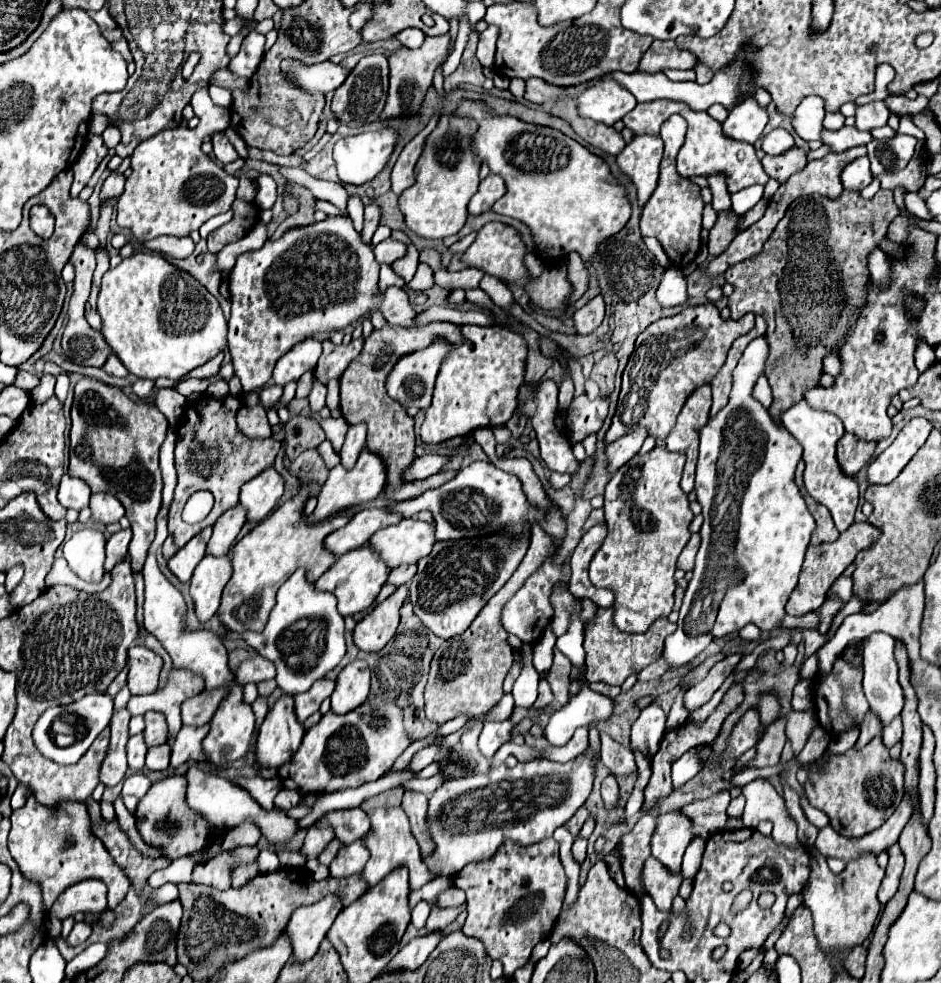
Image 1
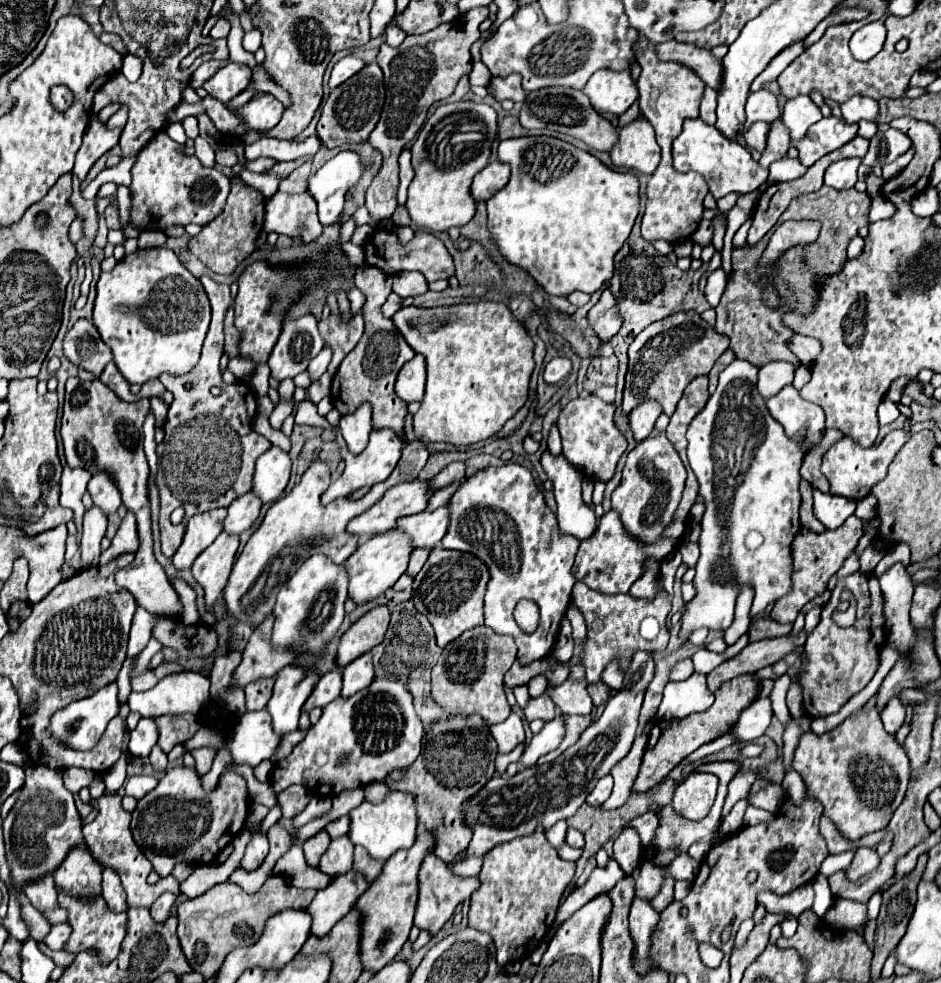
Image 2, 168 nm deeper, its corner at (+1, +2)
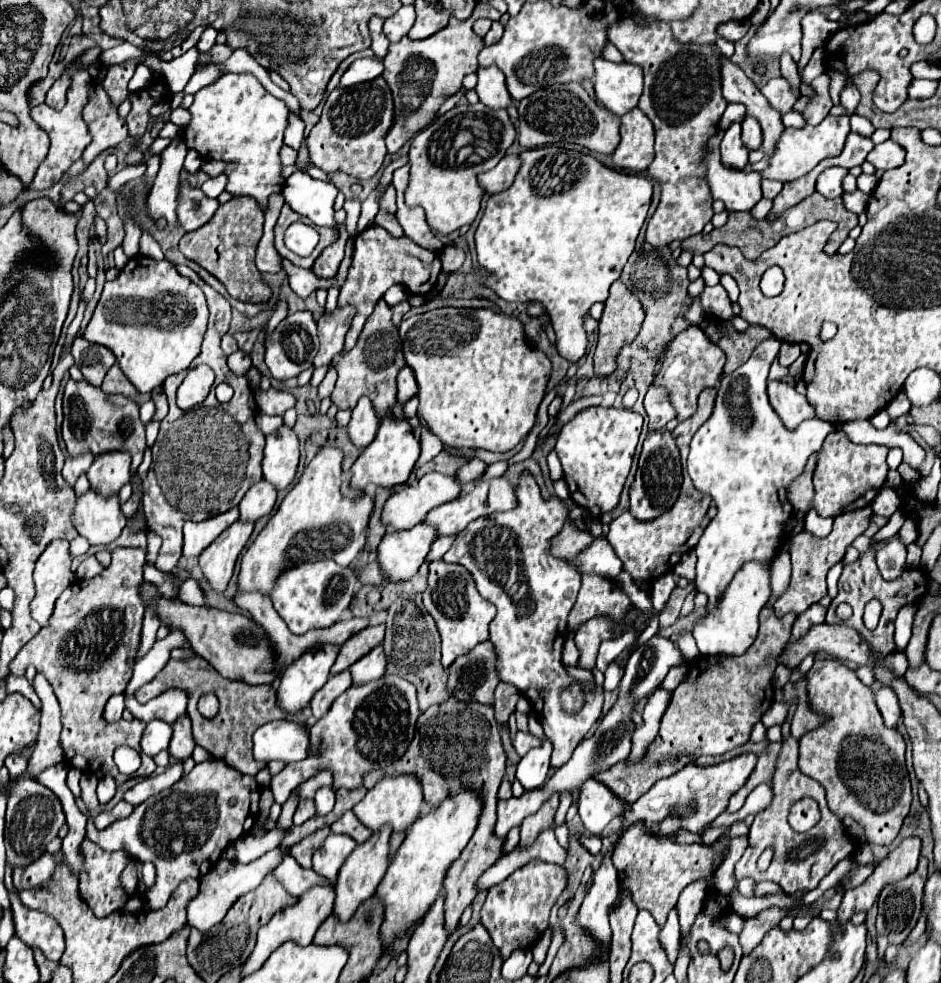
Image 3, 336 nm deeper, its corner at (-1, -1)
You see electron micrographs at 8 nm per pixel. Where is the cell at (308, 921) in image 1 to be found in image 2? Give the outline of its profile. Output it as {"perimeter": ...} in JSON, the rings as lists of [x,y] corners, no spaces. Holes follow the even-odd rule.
{"perimeter":[[[356,871],[338,875],[326,889],[320,889],[306,909],[312,917],[310,935],[324,937],[348,911],[352,911],[356,899],[366,889],[366,879]]]}

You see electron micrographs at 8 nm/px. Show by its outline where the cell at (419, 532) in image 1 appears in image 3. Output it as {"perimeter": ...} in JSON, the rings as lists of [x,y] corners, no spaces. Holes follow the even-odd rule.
{"perimeter":[[[504,476],[492,478],[492,480],[476,480],[474,484],[468,486],[468,492],[464,496],[458,496],[454,502],[446,502],[442,506],[436,506],[426,516],[424,522],[430,524],[430,526],[434,526],[440,536],[448,536],[448,534],[458,534],[460,530],[464,530],[476,518],[490,516],[490,514],[502,512],[502,510],[512,510],[514,506],[518,506],[516,488]]]}

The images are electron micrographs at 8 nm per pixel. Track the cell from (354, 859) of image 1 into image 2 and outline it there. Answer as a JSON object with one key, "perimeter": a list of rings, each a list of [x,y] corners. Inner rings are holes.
{"perimeter":[[[342,835],[332,839],[328,851],[320,859],[318,869],[334,877],[340,873],[348,873],[352,869],[352,863],[354,863],[354,845],[346,835]]]}

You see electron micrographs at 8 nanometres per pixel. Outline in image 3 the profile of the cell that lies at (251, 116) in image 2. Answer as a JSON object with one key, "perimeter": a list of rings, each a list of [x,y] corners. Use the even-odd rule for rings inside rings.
{"perimeter":[[[226,74],[216,84],[202,88],[196,96],[192,106],[188,108],[192,120],[188,126],[182,128],[182,140],[188,150],[196,150],[204,160],[222,160],[226,162],[224,174],[228,176],[226,192],[232,198],[250,196],[258,202],[260,210],[268,208],[268,198],[272,194],[280,194],[284,186],[282,178],[282,162],[280,162],[280,148],[284,146],[284,130],[288,126],[288,106],[284,100],[274,98],[270,92],[262,88],[262,84],[252,74]]]}

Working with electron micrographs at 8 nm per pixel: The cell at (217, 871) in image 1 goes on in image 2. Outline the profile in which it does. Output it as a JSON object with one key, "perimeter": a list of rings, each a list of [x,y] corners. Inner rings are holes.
{"perimeter":[[[260,822],[253,823],[246,829],[252,833],[252,839],[246,847],[239,867],[251,871],[252,869],[256,869],[264,861],[264,857],[268,853],[268,839],[266,839],[266,835],[259,831]]]}

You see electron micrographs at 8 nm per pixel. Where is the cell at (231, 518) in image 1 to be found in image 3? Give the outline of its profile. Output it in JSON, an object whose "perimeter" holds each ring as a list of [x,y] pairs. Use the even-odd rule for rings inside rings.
{"perimeter":[[[262,478],[242,498],[242,502],[238,506],[240,508],[240,520],[256,522],[258,518],[272,512],[274,502],[276,502],[276,490],[274,490],[274,486],[270,486],[270,482],[266,482]]]}

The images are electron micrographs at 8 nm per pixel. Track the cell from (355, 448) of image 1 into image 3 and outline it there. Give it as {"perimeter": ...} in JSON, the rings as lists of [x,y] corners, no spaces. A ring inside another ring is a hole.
{"perimeter":[[[360,398],[356,408],[352,410],[352,420],[348,424],[348,436],[354,442],[354,446],[366,448],[374,440],[378,432],[378,424],[380,418],[376,416],[372,402],[368,398]]]}

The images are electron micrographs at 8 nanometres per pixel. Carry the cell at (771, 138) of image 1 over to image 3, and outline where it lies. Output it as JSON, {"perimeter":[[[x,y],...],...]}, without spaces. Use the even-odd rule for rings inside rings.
{"perimeter":[[[746,116],[742,120],[742,142],[748,150],[758,150],[762,146],[762,128],[756,118]]]}

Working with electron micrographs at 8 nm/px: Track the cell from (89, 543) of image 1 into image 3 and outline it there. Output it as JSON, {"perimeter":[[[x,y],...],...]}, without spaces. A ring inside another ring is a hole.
{"perimeter":[[[88,490],[76,498],[72,522],[76,532],[92,546],[106,546],[122,534],[128,518],[120,512],[118,494],[106,498],[94,490]]]}

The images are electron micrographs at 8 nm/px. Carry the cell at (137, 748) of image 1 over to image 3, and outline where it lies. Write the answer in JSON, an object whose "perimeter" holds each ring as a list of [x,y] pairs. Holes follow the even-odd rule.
{"perimeter":[[[154,720],[146,726],[144,736],[142,736],[142,752],[148,756],[156,756],[162,750],[168,750],[168,742],[172,738],[172,726],[162,722],[162,720]]]}

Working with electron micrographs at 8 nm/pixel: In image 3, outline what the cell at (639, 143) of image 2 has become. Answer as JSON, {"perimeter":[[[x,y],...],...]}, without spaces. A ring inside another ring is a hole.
{"perimeter":[[[634,108],[622,116],[620,124],[620,144],[612,154],[612,162],[616,168],[628,168],[634,172],[642,172],[654,160],[654,128],[650,118]]]}

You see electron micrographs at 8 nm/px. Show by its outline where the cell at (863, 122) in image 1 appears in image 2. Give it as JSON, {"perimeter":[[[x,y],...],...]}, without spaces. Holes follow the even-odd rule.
{"perimeter":[[[854,95],[846,103],[840,105],[842,117],[846,123],[860,123],[860,121],[876,121],[878,115],[878,101],[872,97]]]}

